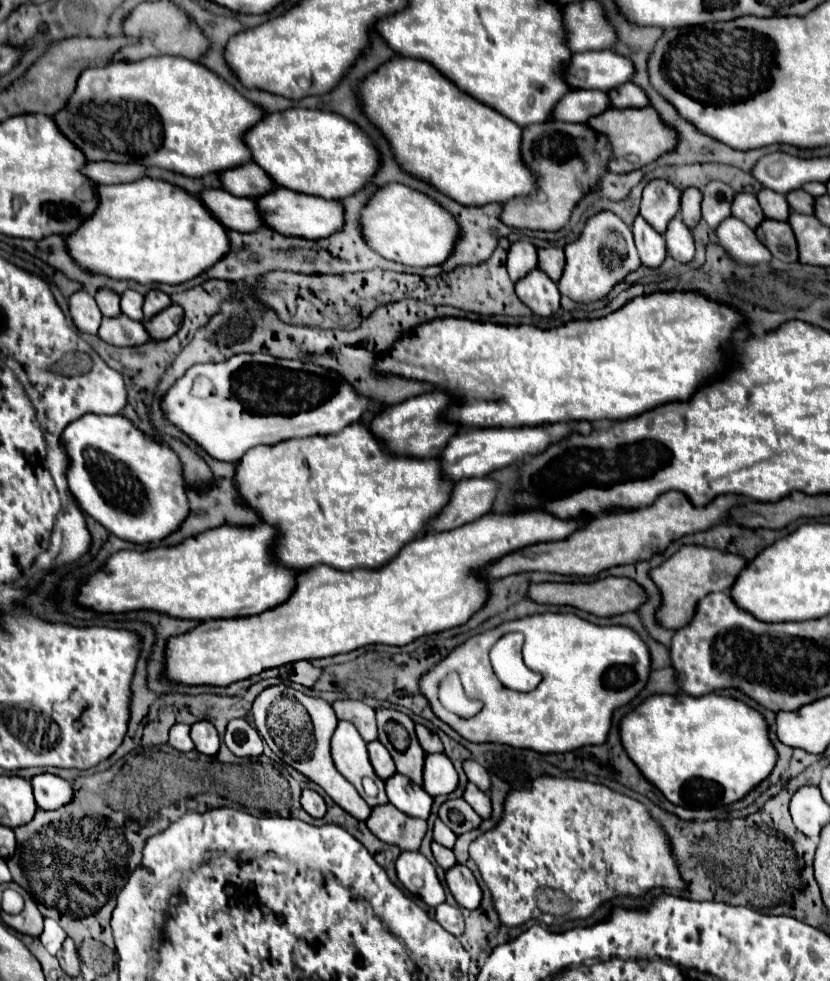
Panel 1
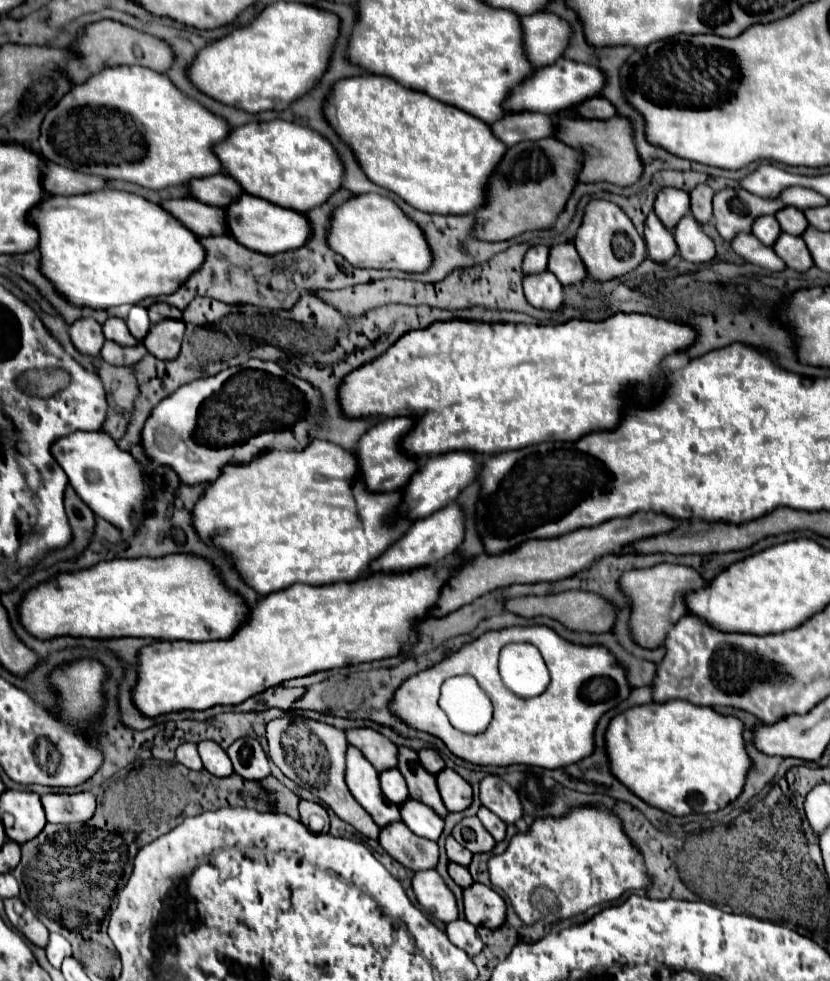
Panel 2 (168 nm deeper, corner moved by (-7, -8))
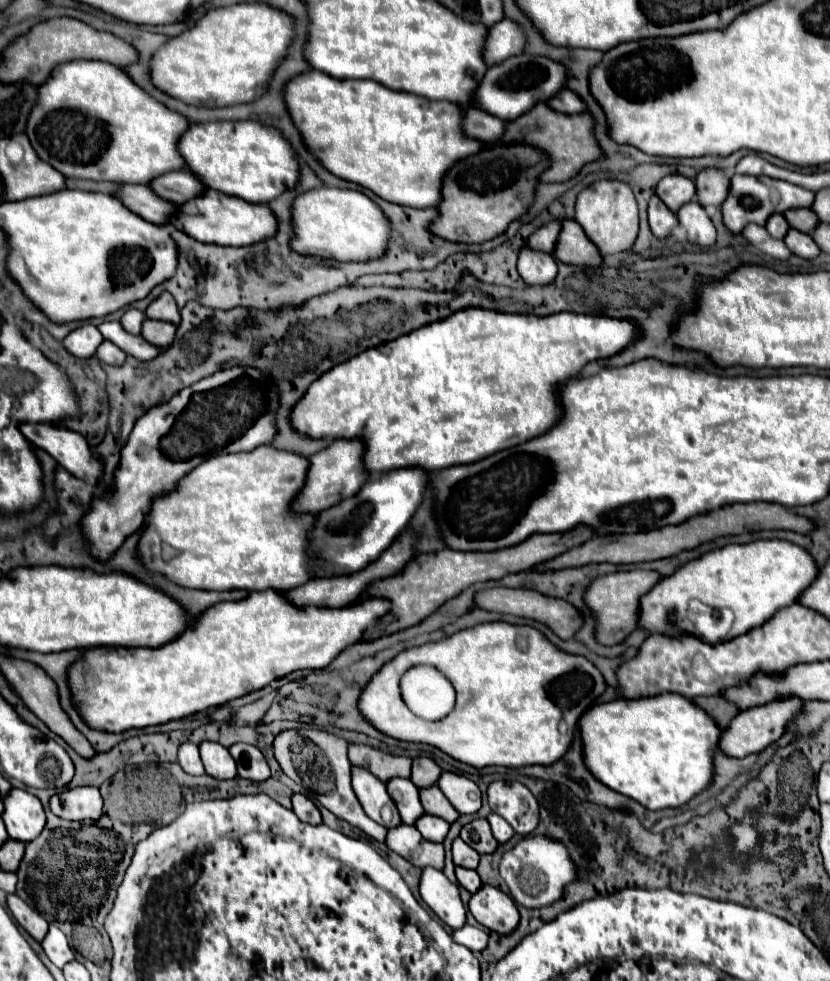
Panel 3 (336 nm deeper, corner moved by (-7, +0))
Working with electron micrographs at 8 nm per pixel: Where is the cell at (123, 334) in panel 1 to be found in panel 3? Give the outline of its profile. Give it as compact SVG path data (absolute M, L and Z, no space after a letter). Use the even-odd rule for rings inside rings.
M103 342L99 348L97 348L97 358L103 362L103 364L109 364L109 366L119 366L125 362L127 354L123 350L119 350L115 344L111 342Z

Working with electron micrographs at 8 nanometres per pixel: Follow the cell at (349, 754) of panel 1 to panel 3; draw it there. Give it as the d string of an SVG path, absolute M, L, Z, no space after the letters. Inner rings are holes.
M353 766L353 790L371 820L379 822L385 828L395 828L401 824L399 812L395 808L395 802L387 794L385 784L381 780L375 780L371 772Z

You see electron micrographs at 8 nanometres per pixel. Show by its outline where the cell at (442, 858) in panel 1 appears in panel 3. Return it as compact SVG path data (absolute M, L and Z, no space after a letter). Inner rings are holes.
M457 866L455 868L455 874L457 874L457 880L459 880L459 884L465 888L465 890L469 890L471 894L475 894L479 888L481 888L481 880L479 880L479 874L475 872L475 870L467 870L467 868L461 868L461 866Z

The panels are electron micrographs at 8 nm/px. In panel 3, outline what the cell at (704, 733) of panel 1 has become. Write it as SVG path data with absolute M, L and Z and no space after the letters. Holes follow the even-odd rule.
M659 694L637 700L611 700L593 704L577 724L583 742L585 768L607 788L639 802L647 810L677 808L709 786L713 776L713 756L719 742L717 724L691 700L677 694Z

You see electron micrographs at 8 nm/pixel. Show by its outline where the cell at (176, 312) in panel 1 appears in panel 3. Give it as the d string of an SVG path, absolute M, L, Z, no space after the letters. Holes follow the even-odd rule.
M145 320L143 322L143 330L141 330L141 336L151 342L153 346L159 346L159 348L167 348L171 346L173 338L175 338L175 326L169 324L169 322L155 322L155 320Z

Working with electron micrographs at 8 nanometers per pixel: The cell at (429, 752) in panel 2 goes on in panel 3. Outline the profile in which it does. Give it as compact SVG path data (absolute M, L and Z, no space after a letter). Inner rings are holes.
M415 758L413 760L413 772L411 772L411 782L417 788L429 788L433 784L437 784L441 776L441 768L429 760L429 758Z

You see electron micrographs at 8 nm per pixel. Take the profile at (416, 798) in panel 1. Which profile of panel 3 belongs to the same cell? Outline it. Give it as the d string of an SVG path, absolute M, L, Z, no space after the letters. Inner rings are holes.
M429 814L421 816L415 826L421 832L421 836L431 842L443 842L449 832L449 824L445 820L441 820L437 816L429 816Z

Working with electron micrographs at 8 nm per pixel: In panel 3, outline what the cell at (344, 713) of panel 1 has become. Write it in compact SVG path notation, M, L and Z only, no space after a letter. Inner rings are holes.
M351 744L349 746L349 760L353 766L367 768L373 776L381 782L389 782L391 778L409 778L411 774L411 760L405 756L391 756L371 746Z

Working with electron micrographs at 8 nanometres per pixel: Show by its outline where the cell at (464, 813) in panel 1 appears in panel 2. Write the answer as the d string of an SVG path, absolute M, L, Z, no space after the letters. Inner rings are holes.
M467 816L463 818L455 828L453 828L453 836L455 840L469 848L473 854L477 852L489 852L495 846L493 836L483 828L483 824L479 822L477 816Z

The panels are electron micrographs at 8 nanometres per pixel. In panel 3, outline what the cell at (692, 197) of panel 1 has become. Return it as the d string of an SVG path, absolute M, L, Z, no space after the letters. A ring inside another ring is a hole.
M705 168L697 174L697 200L701 206L721 206L727 198L729 178L719 168Z

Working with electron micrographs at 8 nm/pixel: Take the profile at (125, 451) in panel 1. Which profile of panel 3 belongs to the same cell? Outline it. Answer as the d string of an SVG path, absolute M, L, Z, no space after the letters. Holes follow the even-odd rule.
M21 424L19 426L23 436L31 440L37 448L51 454L63 468L67 468L77 478L83 478L91 484L97 484L103 464L93 458L91 448L87 440L71 432L67 428L55 426L55 424Z

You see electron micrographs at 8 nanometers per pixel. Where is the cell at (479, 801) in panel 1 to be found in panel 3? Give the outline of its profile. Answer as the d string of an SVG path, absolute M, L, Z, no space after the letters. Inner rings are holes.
M489 814L489 824L491 824L491 828L493 828L493 836L497 838L497 842L499 844L505 844L505 842L509 842L511 838L513 838L513 828L501 818L501 816L497 816L497 814Z

